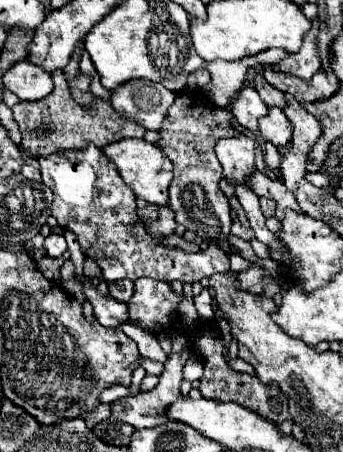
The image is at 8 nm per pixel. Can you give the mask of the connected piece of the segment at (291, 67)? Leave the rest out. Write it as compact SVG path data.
M313 19L311 23L313 23L313 27L305 35L299 53L293 53L293 55L285 57L281 63L277 63L277 69L279 71L297 75L299 79L305 79L305 81L309 81L321 69L319 45L317 45L317 35L319 35L319 23L321 21L319 19Z

